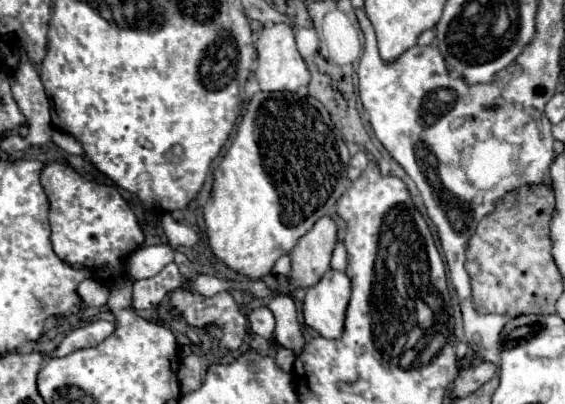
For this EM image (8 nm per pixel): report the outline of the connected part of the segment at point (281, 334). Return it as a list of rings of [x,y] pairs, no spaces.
[[[281,293],[281,295],[273,297],[267,307],[275,315],[275,337],[277,337],[279,345],[289,347],[295,353],[299,353],[301,347],[305,345],[305,339],[303,339],[303,333],[301,333],[297,309],[295,309],[291,295]]]

